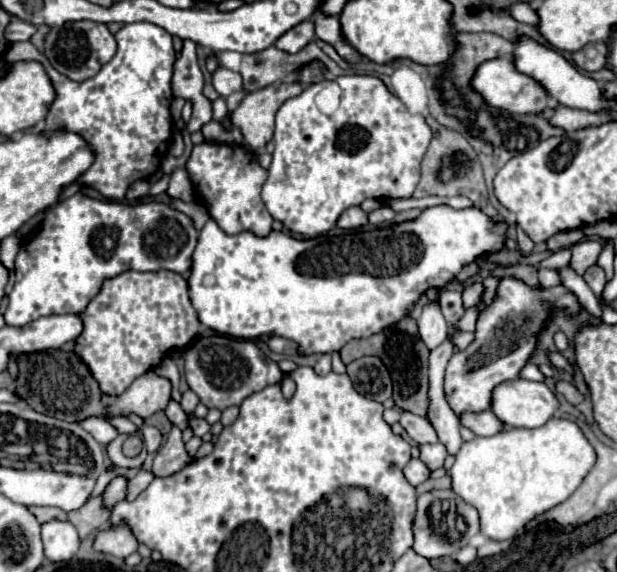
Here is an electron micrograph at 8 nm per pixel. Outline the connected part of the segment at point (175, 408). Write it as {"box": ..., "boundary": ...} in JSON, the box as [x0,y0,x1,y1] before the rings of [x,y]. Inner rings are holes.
{"box":[165,399,187,429],"boundary":[[[173,399],[169,401],[169,405],[165,407],[165,415],[179,429],[185,429],[187,427],[187,413],[181,409],[181,405],[177,401],[173,401]]]}

